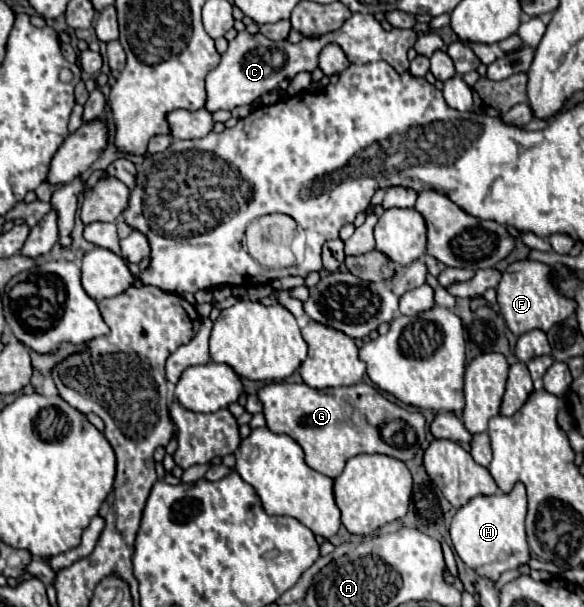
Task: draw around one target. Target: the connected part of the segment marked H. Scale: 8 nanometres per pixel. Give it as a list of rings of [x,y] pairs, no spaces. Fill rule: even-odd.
[[[518,483],[512,493],[496,493],[492,497],[474,497],[468,505],[456,511],[450,537],[458,557],[476,571],[478,577],[486,577],[490,581],[498,581],[504,571],[514,571],[520,565],[528,565],[530,569],[556,573],[556,565],[538,561],[530,555],[530,547],[526,541],[526,489]]]

